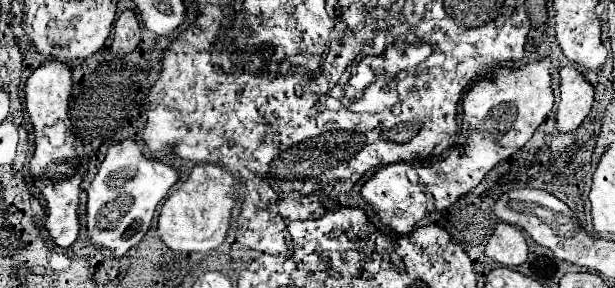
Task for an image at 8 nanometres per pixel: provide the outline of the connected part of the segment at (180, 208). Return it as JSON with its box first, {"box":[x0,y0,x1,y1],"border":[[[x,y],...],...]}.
{"box":[158,165,236,251],"border":[[[196,165],[192,169],[192,173],[188,175],[188,179],[176,189],[170,193],[170,197],[164,201],[162,209],[160,209],[160,217],[158,217],[158,235],[160,239],[172,249],[172,251],[210,251],[210,249],[216,249],[222,241],[224,241],[224,235],[228,231],[228,225],[230,225],[230,211],[234,207],[236,195],[235,191],[236,181],[232,177],[230,171],[226,171],[224,167],[218,167],[218,165]]]}

